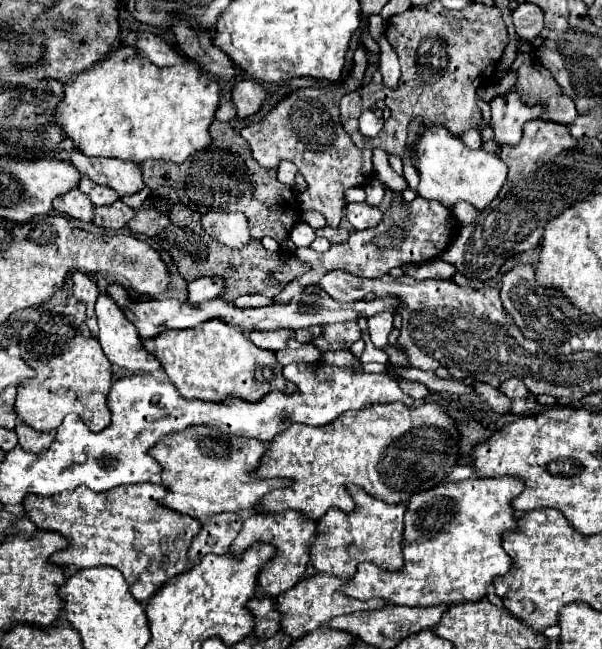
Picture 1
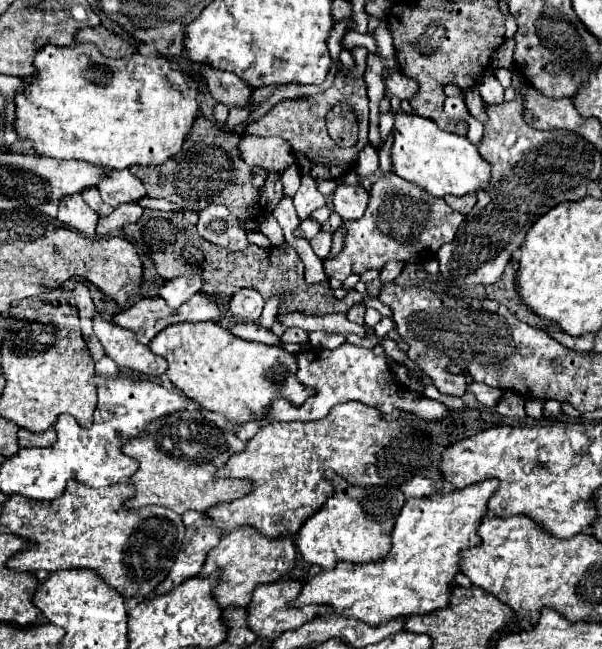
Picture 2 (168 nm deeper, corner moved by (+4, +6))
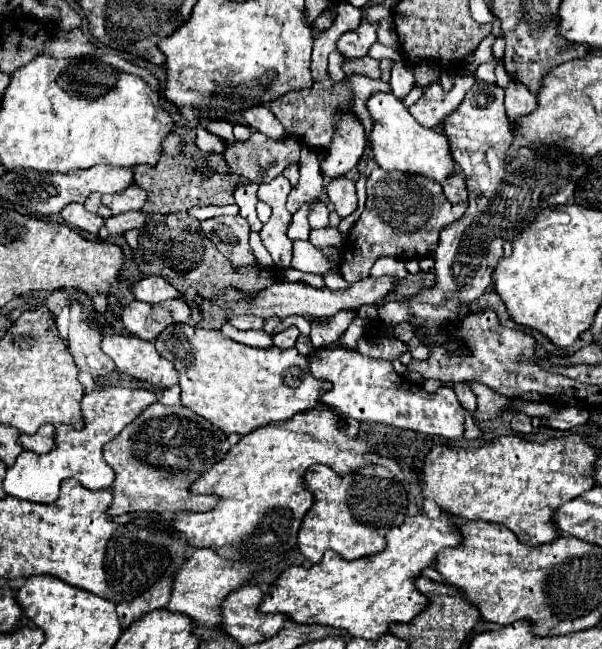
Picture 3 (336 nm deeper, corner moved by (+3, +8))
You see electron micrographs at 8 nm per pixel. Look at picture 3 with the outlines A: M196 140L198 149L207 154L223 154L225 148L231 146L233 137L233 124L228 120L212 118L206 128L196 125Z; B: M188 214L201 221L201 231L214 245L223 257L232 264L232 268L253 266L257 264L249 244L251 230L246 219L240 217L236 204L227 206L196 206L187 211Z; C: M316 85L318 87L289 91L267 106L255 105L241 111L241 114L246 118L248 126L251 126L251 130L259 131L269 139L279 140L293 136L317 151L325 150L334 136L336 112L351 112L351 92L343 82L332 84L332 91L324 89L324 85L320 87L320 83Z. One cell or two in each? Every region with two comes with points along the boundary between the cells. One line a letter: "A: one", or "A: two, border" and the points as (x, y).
A: two, border (204, 128), (211, 132), (225, 147)
B: two, border (238, 214), (215, 215), (201, 221)
C: two, border (267, 106), (285, 129), (288, 136)

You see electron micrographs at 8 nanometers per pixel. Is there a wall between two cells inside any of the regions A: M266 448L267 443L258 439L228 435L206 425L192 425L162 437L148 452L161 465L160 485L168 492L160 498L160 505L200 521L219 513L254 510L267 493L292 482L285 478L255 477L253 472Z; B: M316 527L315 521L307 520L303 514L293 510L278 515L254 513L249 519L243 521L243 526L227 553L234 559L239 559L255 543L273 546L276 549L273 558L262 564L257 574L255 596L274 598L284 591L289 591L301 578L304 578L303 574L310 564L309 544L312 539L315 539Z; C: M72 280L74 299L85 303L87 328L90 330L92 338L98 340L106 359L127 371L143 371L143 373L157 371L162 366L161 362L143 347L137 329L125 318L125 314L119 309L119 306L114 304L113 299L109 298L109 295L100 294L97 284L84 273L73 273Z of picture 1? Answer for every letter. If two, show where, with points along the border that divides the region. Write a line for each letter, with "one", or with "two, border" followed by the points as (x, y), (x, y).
A: one
B: one
C: two, border (99, 293), (94, 305), (98, 339)

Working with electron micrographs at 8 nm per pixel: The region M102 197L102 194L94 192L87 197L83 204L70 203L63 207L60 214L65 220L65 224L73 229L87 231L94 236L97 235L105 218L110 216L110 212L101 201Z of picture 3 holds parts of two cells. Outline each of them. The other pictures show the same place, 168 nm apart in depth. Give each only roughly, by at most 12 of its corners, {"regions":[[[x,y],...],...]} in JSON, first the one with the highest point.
{"regions":[[[94,192],[83,204],[91,213],[102,218],[110,216],[101,201],[102,194]],[[81,203],[66,205],[60,214],[68,226],[99,233],[105,220]]]}

